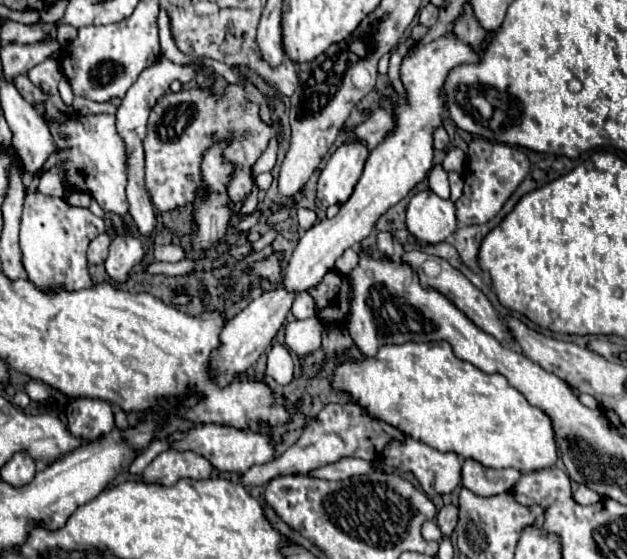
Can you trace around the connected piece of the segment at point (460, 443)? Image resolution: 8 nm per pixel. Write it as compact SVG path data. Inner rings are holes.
M447 341L383 345L375 357L339 363L331 375L331 387L347 393L369 417L489 469L513 467L529 473L557 461L549 417L529 405L503 375L485 375L475 365L457 359Z

